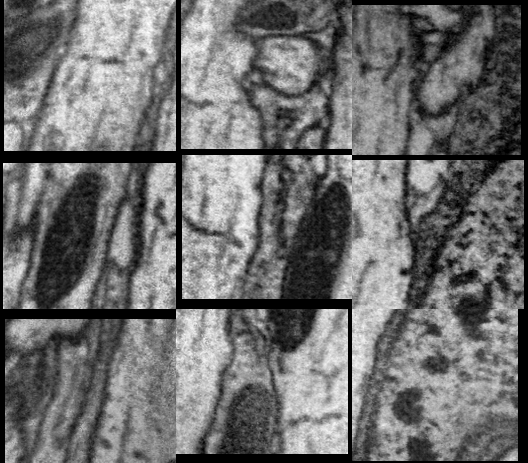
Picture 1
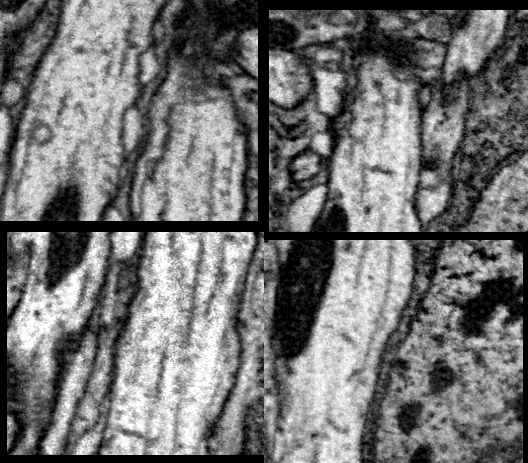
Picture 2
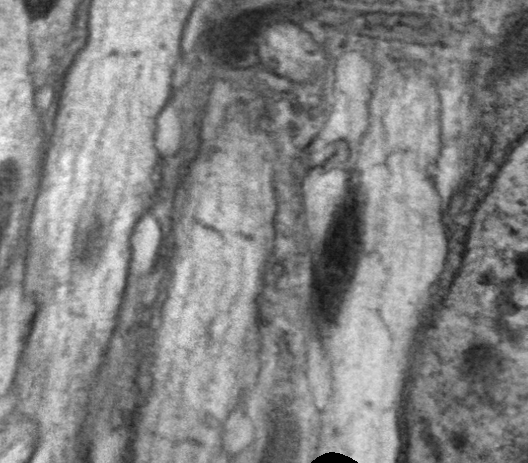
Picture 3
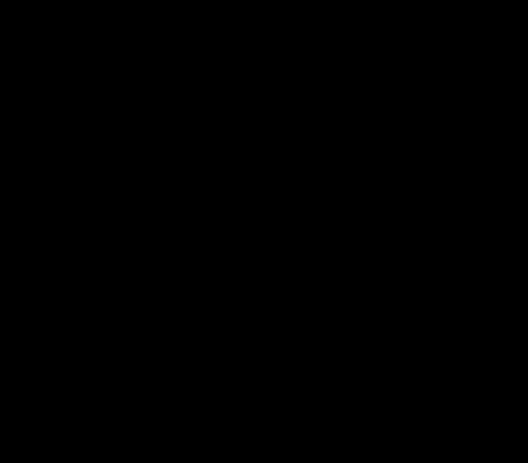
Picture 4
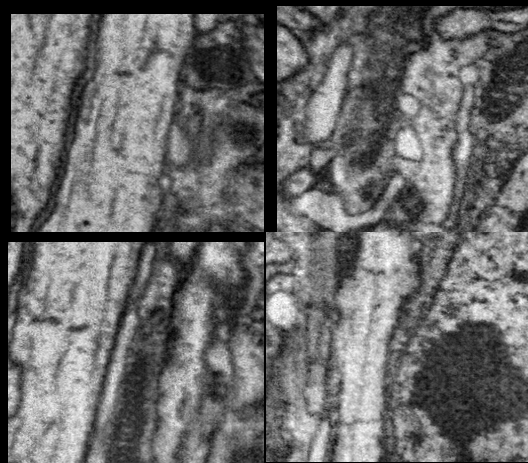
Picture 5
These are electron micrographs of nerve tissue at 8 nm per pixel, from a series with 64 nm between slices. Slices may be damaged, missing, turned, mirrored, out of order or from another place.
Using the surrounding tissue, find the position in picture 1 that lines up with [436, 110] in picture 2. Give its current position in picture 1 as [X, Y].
[424, 104]

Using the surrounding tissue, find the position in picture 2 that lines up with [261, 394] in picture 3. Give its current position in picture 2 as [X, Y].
[238, 395]

